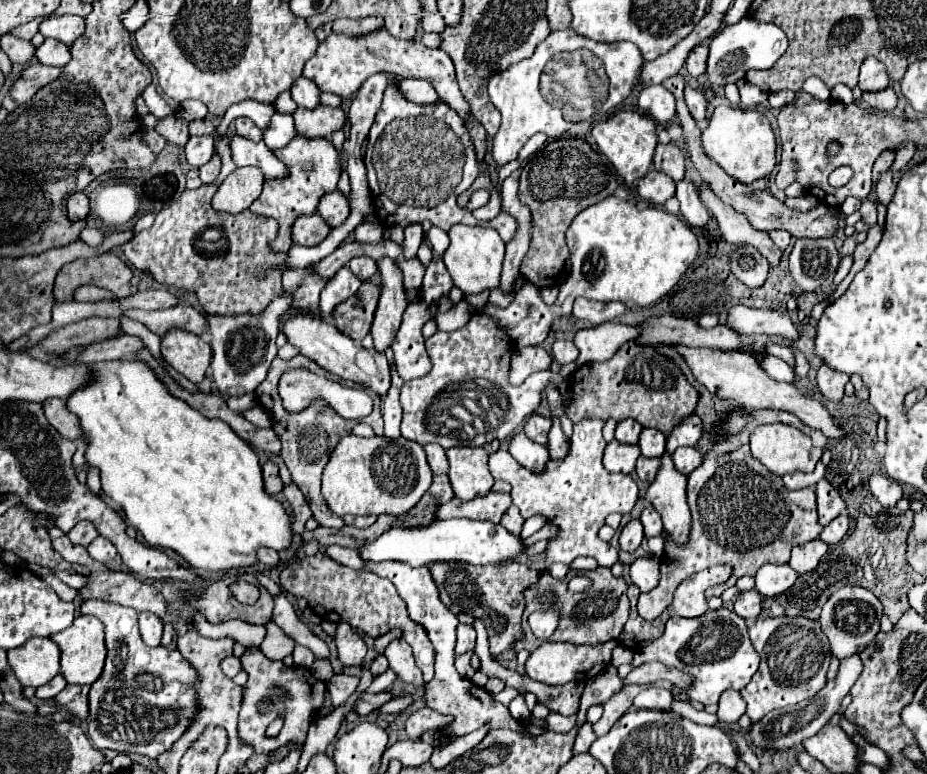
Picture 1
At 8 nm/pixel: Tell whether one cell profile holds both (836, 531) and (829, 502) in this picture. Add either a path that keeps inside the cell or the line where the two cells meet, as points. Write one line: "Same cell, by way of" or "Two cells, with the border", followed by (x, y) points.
Two cells, with the border (823, 528), (826, 527), (828, 523), (831, 523), (834, 519), (836, 519), (838, 515), (841, 515), (843, 512), (846, 511)

